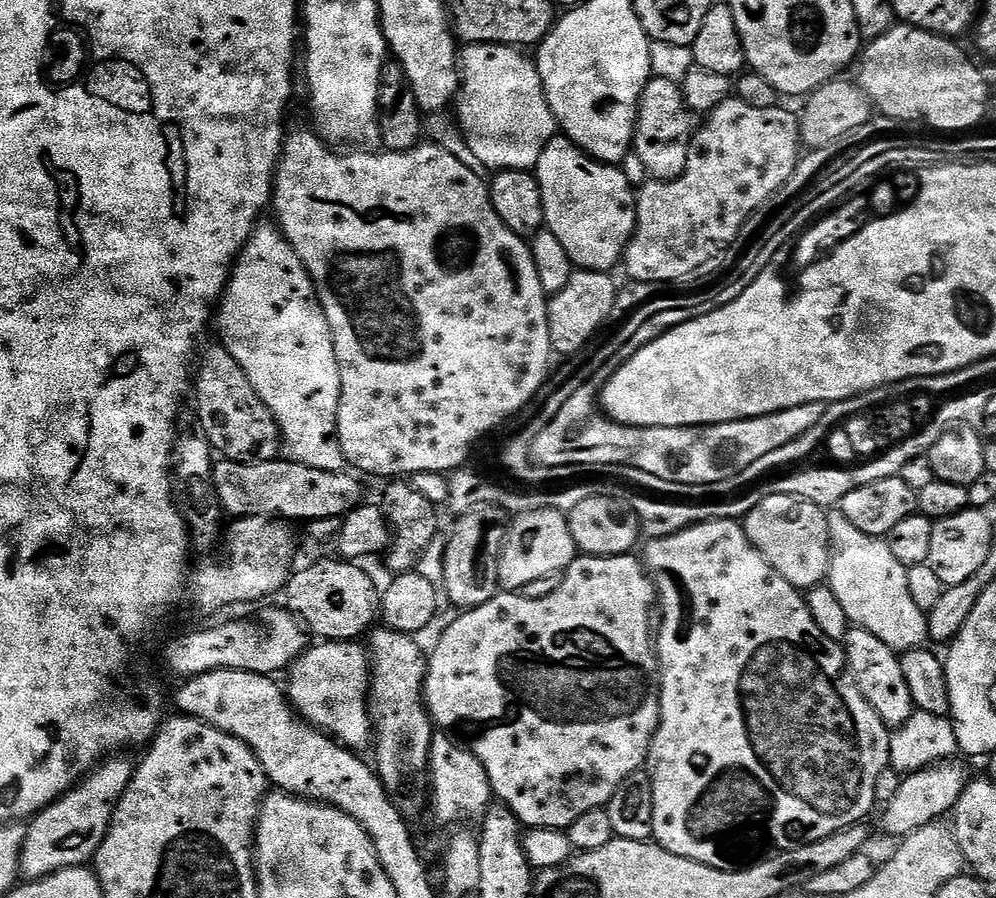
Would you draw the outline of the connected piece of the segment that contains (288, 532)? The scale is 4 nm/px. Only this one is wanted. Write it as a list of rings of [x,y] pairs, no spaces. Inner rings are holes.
[[[241,516],[231,523],[222,536],[224,561],[212,560],[197,568],[195,565],[186,576],[187,599],[192,599],[193,606],[208,616],[222,611],[227,604],[252,604],[275,592],[283,593],[294,568],[296,536],[291,523],[271,516]]]

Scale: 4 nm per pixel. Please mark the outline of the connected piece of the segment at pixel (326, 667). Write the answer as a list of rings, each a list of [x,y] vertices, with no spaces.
[[[320,642],[309,647],[308,651],[292,665],[286,695],[293,708],[313,728],[332,737],[333,740],[344,745],[345,748],[361,750],[373,743],[374,717],[370,711],[370,656],[359,643],[356,642]]]

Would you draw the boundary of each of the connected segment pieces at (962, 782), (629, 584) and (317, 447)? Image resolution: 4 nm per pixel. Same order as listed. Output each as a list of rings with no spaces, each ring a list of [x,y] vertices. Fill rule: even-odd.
[[[940,762],[923,772],[909,772],[901,779],[898,786],[898,794],[890,798],[890,802],[883,805],[884,832],[888,836],[900,836],[907,838],[918,829],[926,827],[927,824],[935,824],[941,818],[955,809],[958,798],[964,793],[970,773],[956,762]]]
[[[577,555],[572,565],[564,569],[562,582],[554,594],[546,598],[531,600],[512,590],[501,591],[493,600],[477,608],[459,613],[460,617],[445,630],[426,660],[424,678],[424,703],[432,723],[440,730],[455,730],[457,733],[469,732],[472,735],[472,753],[482,762],[490,778],[493,797],[503,807],[516,815],[525,829],[558,828],[567,830],[582,814],[603,809],[614,798],[614,790],[630,778],[630,774],[641,771],[652,748],[652,735],[660,724],[660,682],[658,661],[654,651],[654,605],[656,587],[648,577],[647,571],[635,555],[590,556]]]
[[[257,223],[244,249],[236,258],[229,275],[228,285],[218,301],[218,320],[220,316],[220,336],[225,350],[242,366],[244,376],[254,386],[258,398],[270,410],[280,427],[283,447],[287,459],[314,470],[343,472],[346,461],[342,446],[336,437],[338,422],[338,402],[342,394],[342,378],[338,374],[338,358],[334,354],[334,338],[326,322],[326,314],[316,296],[306,266],[290,246],[275,223]]]

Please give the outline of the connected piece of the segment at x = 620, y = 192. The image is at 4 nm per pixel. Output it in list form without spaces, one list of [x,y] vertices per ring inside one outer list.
[[[557,138],[549,142],[546,150],[542,150],[542,158],[538,158],[534,175],[540,184],[547,231],[552,232],[558,242],[562,242],[562,247],[566,254],[570,254],[573,265],[586,272],[611,273],[612,267],[615,264],[617,267],[623,261],[624,252],[636,230],[636,196],[630,182],[626,182],[626,174],[622,174],[619,167],[593,160],[571,140]]]

